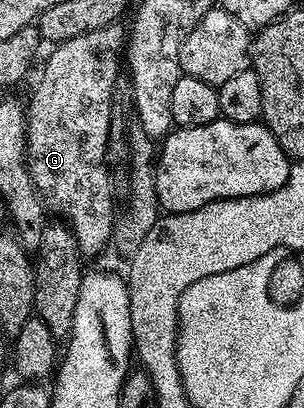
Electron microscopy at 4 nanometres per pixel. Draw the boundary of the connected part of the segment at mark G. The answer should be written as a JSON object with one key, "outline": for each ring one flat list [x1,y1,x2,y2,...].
{"outline":[[116,23,113,25,105,25,100,29,94,29,88,33,77,35,68,41,60,41,54,46,55,49,47,57,47,62,43,65,43,74,39,77,39,82,35,85,35,90,31,93,31,102,26,102,25,108,27,110,27,170,33,179,35,189,42,197,44,206,52,214,56,213,56,218,62,219,67,228,71,230,71,234,77,239,79,244,79,252,84,258,90,259,95,257,103,248,108,248,111,232,115,226,115,219,117,216,117,205,115,209,115,195,111,191,111,173,109,162,107,160,107,142,111,139,111,118,113,110,111,110,111,92,115,89,115,80,119,77,119,63,121,67,121,54,125,49,125,29,122,24]]}

